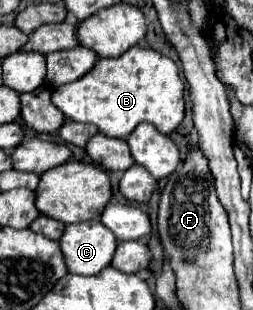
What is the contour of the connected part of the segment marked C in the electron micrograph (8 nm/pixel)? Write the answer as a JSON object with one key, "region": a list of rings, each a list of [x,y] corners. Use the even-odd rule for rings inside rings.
{"region":[[[100,221],[70,223],[58,239],[64,263],[74,275],[96,275],[110,265],[116,237]]]}

